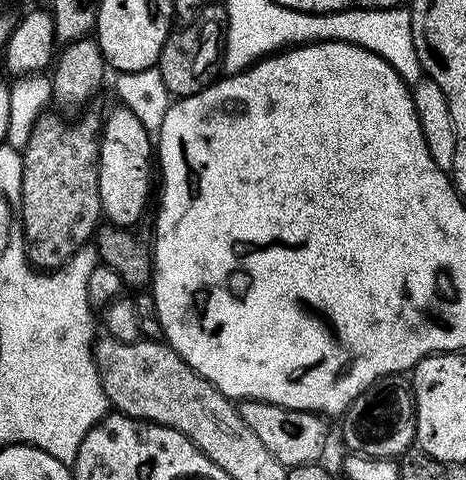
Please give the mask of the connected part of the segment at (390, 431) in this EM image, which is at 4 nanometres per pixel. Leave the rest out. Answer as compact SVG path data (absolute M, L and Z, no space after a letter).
M401 375L377 378L350 403L339 424L349 453L362 453L364 457L400 458L410 452L417 436L417 404L412 384Z

